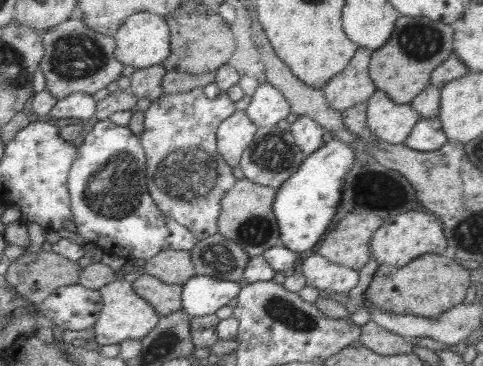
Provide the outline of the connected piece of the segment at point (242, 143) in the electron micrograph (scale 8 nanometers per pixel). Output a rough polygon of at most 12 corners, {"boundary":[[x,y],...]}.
{"boundary":[[238,110],[218,128],[218,153],[239,166],[258,126]]}

